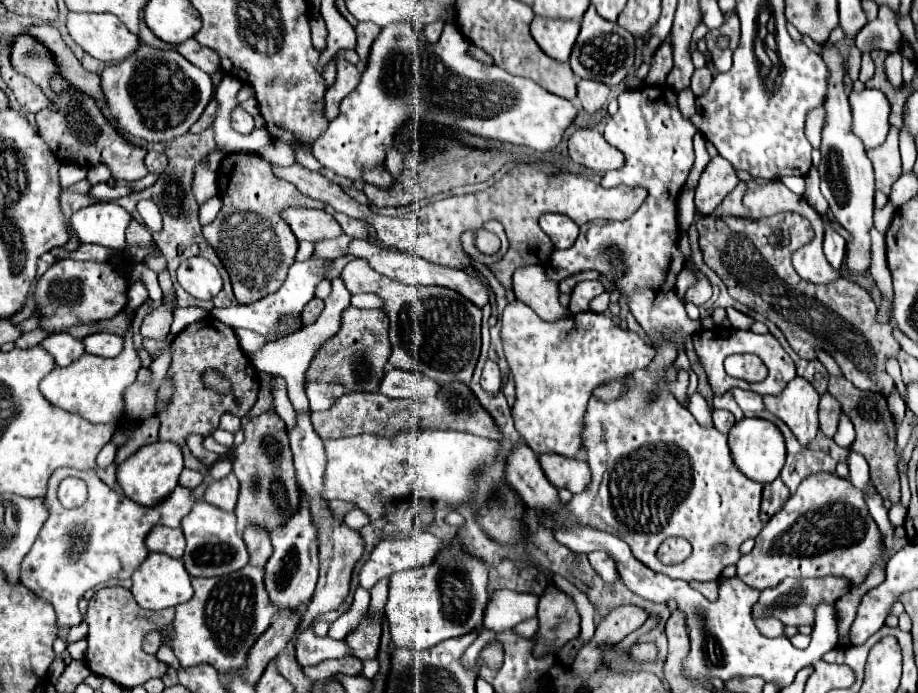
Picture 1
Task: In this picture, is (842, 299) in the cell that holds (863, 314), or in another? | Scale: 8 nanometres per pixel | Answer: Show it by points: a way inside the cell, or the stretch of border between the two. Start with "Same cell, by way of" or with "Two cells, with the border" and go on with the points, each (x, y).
Same cell, by way of (862, 305)

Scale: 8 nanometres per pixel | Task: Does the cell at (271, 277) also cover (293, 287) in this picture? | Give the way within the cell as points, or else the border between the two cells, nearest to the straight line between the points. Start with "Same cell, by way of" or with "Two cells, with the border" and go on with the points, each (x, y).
Two cells, with the border (237, 303), (251, 304), (261, 300), (268, 294), (277, 292), (286, 281), (290, 266), (295, 262)

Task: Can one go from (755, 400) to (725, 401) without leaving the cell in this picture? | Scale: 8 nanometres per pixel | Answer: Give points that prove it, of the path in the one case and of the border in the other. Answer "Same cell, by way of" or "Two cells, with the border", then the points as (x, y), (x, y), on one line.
Two cells, with the border (728, 392), (729, 395), (733, 396), (735, 403), (743, 410), (743, 413), (747, 415)

